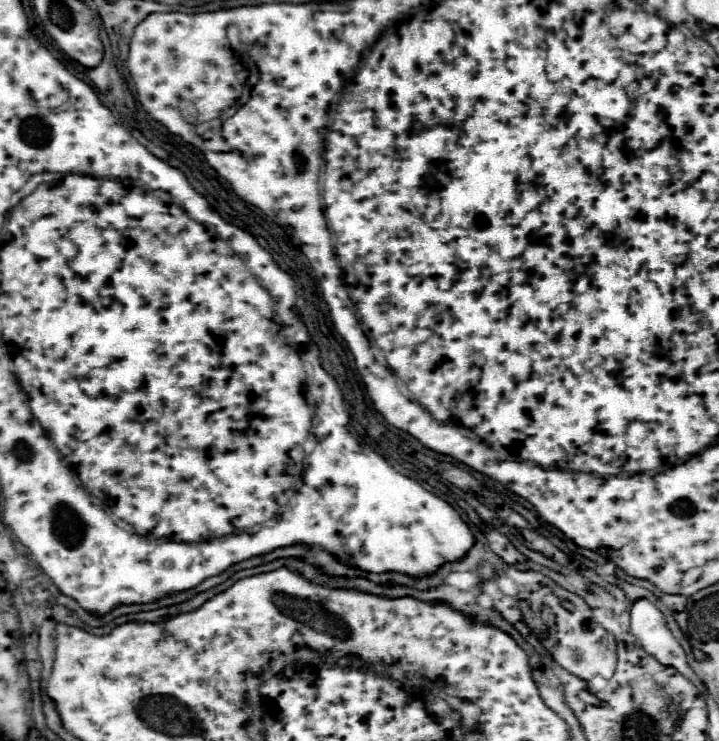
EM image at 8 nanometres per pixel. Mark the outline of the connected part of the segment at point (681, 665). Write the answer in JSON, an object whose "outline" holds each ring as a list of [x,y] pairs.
{"outline":[[[646,598],[636,600],[632,604],[630,616],[632,616],[632,634],[640,640],[642,648],[648,650],[648,654],[652,654],[658,662],[666,666],[674,666],[676,670],[680,670],[680,674],[690,678],[694,684],[702,686],[698,676],[688,666],[680,642],[668,630],[664,614],[650,600]]]}

